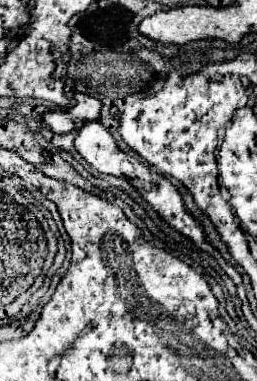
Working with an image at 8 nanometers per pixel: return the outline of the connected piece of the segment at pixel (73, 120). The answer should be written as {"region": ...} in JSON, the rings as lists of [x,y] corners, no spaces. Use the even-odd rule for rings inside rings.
{"region":[[[76,92],[74,104],[68,110],[46,112],[42,120],[50,126],[52,132],[68,134],[68,132],[80,130],[84,126],[84,122],[88,122],[88,120],[98,120],[100,118],[100,110],[102,110],[102,102],[100,100],[96,100],[96,98],[88,96],[88,94]]]}

